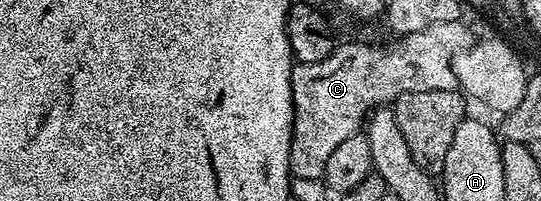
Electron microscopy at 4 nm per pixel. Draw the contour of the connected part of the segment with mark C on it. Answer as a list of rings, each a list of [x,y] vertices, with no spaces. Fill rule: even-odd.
[[[458,21],[443,23],[420,33],[410,33],[399,41],[392,41],[389,47],[367,47],[364,43],[341,42],[336,50],[322,61],[296,63],[292,69],[292,100],[294,101],[294,121],[292,122],[292,144],[290,145],[290,169],[293,179],[323,179],[326,161],[330,153],[346,141],[346,137],[357,134],[365,126],[369,115],[378,107],[395,103],[402,93],[422,93],[430,89],[457,90],[456,74],[452,68],[452,58],[459,51],[472,46],[474,35]]]

